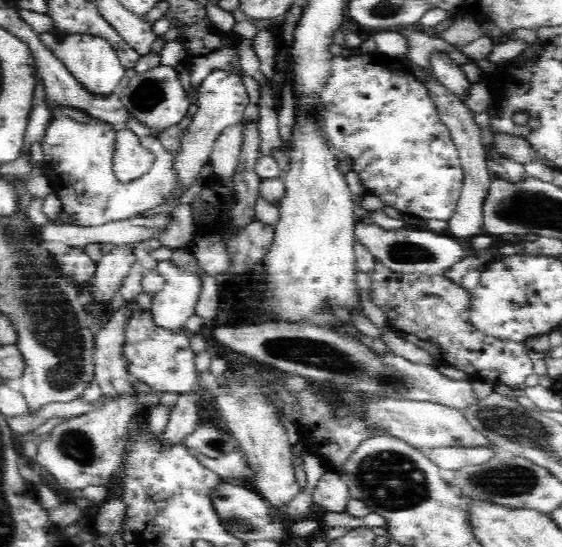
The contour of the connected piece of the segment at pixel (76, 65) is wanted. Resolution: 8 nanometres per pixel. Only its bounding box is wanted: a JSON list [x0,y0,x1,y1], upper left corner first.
[50,34,125,92]

